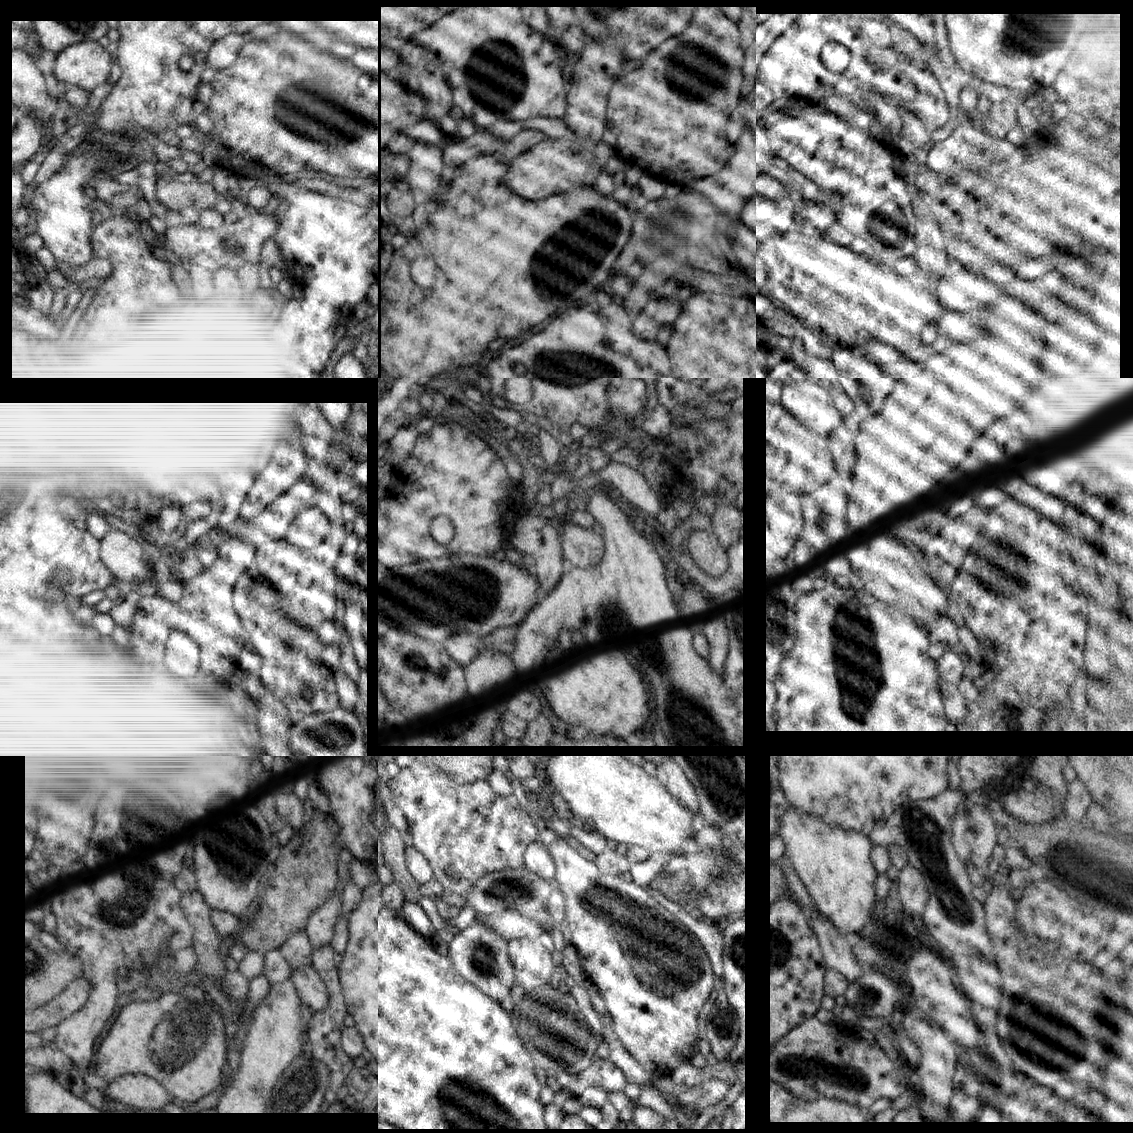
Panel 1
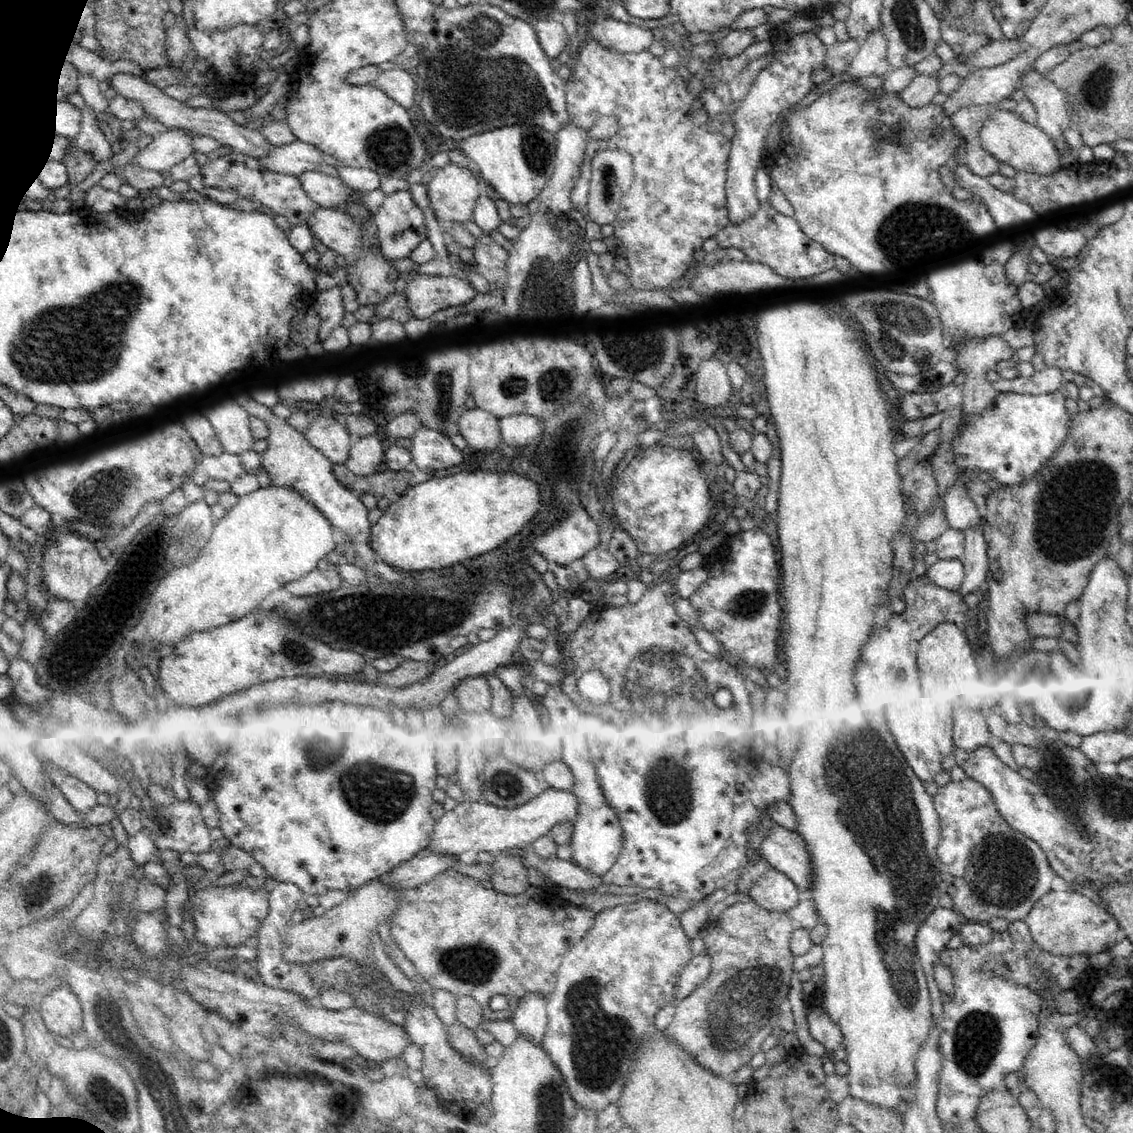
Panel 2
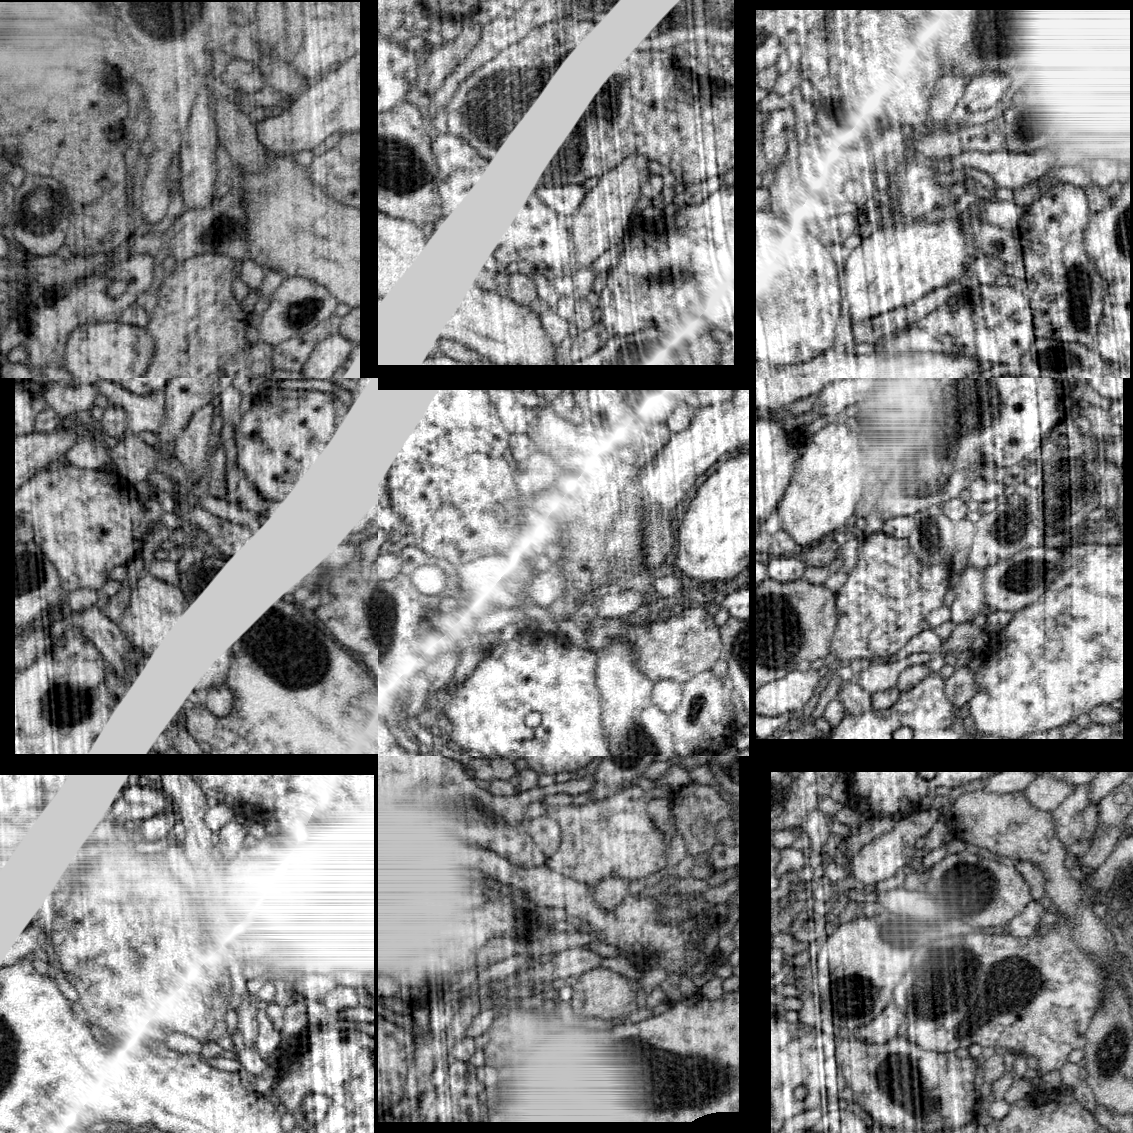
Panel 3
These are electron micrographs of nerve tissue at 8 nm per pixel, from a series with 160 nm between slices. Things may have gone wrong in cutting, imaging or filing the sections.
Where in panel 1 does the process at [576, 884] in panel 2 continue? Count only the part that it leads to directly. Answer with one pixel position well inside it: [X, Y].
[862, 378]

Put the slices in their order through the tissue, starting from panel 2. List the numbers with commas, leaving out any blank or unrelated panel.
2, 1, 3

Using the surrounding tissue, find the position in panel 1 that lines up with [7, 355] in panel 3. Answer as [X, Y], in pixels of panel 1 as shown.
[829, 105]

